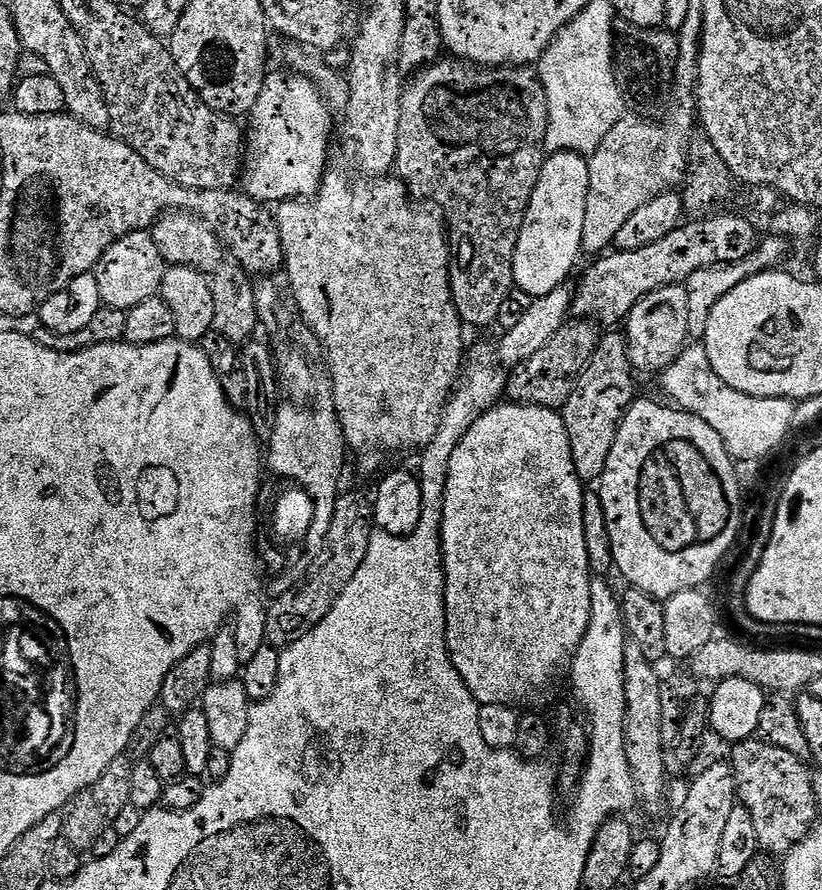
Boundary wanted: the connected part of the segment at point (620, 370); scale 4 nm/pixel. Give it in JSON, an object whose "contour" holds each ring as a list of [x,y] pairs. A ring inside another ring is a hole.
{"contour":[[[612,332],[605,333],[592,355],[590,366],[576,386],[568,403],[563,405],[562,415],[569,432],[572,433],[572,453],[576,462],[576,473],[585,482],[599,481],[606,470],[610,450],[618,438],[620,421],[633,400],[637,399],[636,380],[632,377],[634,365],[628,350],[627,337]]]}

